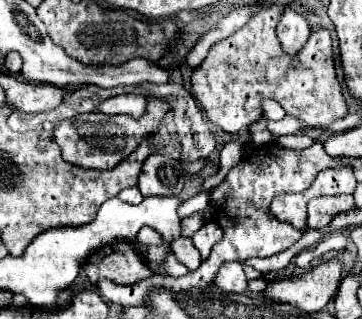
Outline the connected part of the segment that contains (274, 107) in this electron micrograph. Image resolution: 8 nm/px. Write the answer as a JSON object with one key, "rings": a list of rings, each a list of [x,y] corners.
{"rings":[[[263,101],[263,115],[267,119],[279,121],[279,119],[285,117],[285,111],[283,111],[283,107],[277,101]]]}

